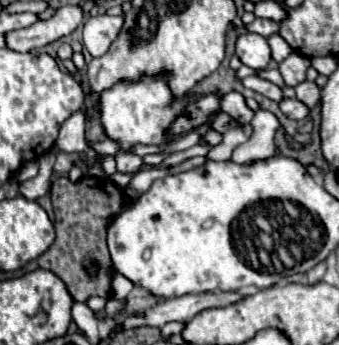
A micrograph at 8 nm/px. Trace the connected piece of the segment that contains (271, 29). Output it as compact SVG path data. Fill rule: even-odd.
M255 18L254 27L252 27L252 23L248 24L249 32L257 33L265 38L278 33L280 29L280 25L278 23L272 21L272 25L270 25L270 23L266 23L266 19L264 19L264 21L258 21L258 19L262 18ZM258 23L260 23L260 27L258 27Z

